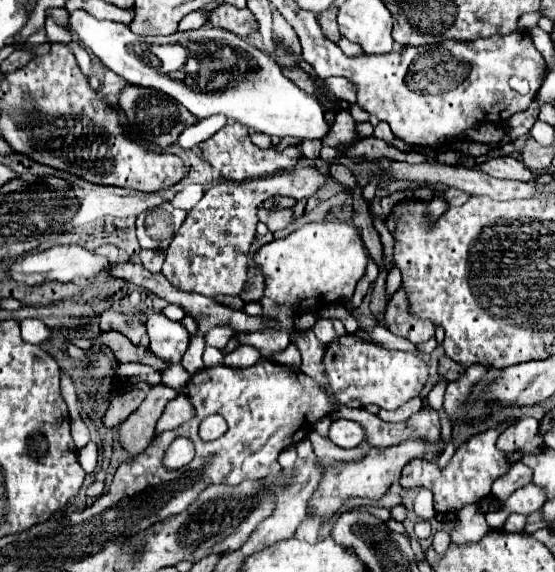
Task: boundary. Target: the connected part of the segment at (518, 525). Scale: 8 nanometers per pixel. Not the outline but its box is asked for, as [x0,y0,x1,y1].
[503,513,526,532]

